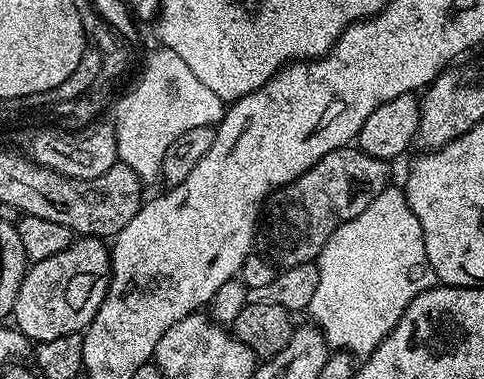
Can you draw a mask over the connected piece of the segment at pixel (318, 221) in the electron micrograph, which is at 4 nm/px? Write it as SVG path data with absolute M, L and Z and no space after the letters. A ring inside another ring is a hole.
M348 145L341 150L327 152L327 156L311 164L311 168L303 172L303 176L274 190L263 206L263 234L269 237L269 242L277 253L276 261L285 268L308 262L316 263L331 232L347 224L347 220L355 220L355 216L359 216L359 212L363 212L363 208L367 208L367 204L371 204L371 200L375 200L375 196L379 196L379 192L383 192L390 185L389 166L386 159L367 156L367 152Z

